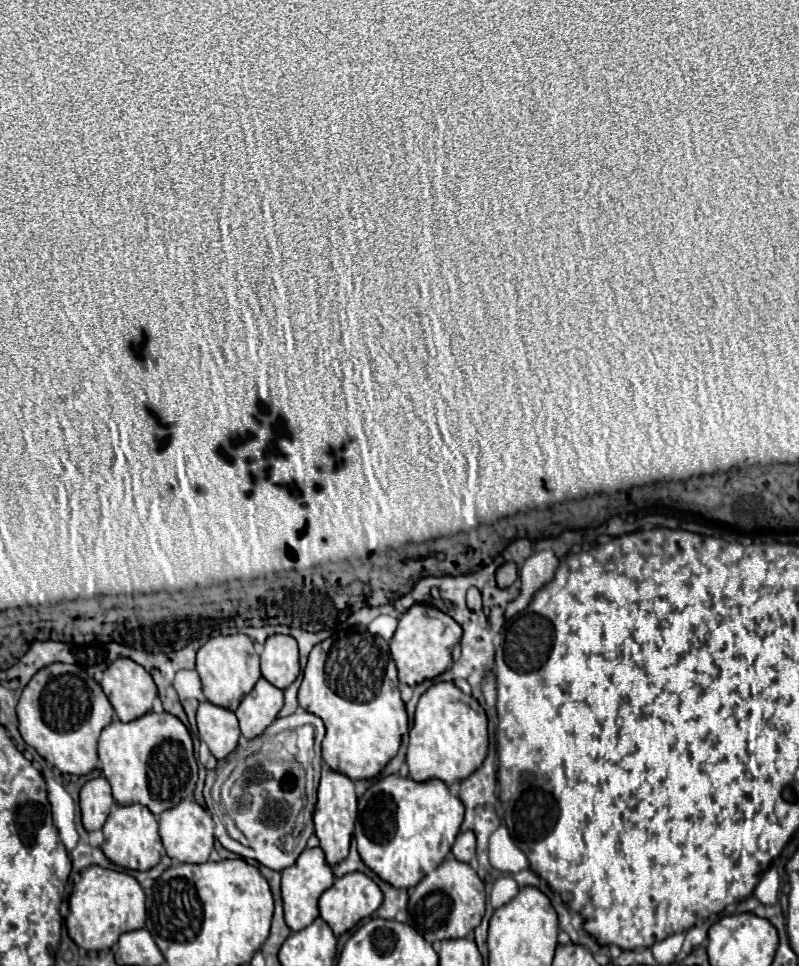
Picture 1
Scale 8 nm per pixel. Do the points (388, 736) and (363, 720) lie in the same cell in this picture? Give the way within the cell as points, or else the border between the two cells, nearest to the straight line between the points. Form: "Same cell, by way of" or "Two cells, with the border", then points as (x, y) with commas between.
Same cell, by way of (376, 723)

